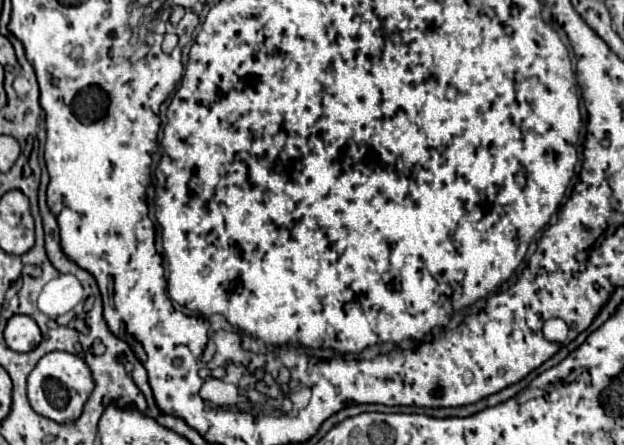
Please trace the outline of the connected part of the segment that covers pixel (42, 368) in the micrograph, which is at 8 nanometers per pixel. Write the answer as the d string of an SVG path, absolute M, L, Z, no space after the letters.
M65 351L47 353L27 379L27 395L33 411L55 423L77 421L93 389L95 389L95 381L91 377L87 363L79 355L65 353Z

